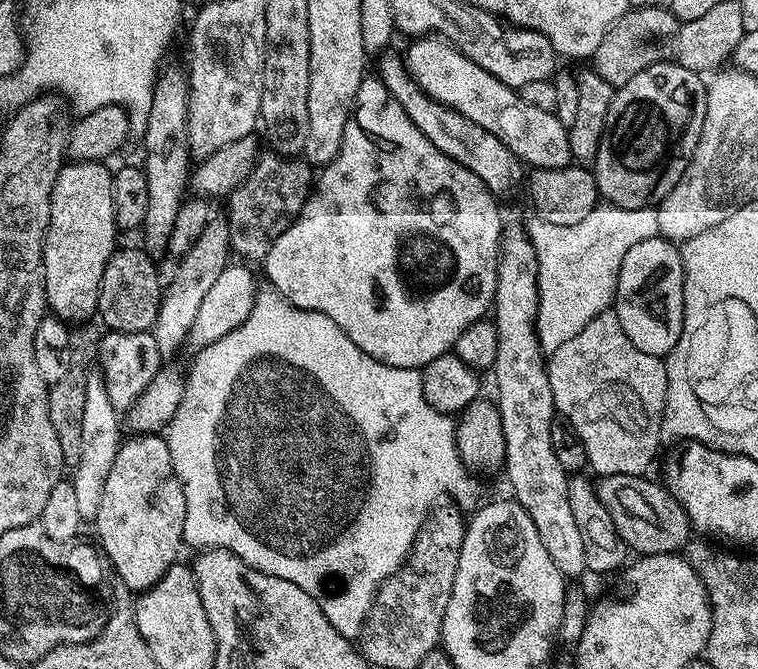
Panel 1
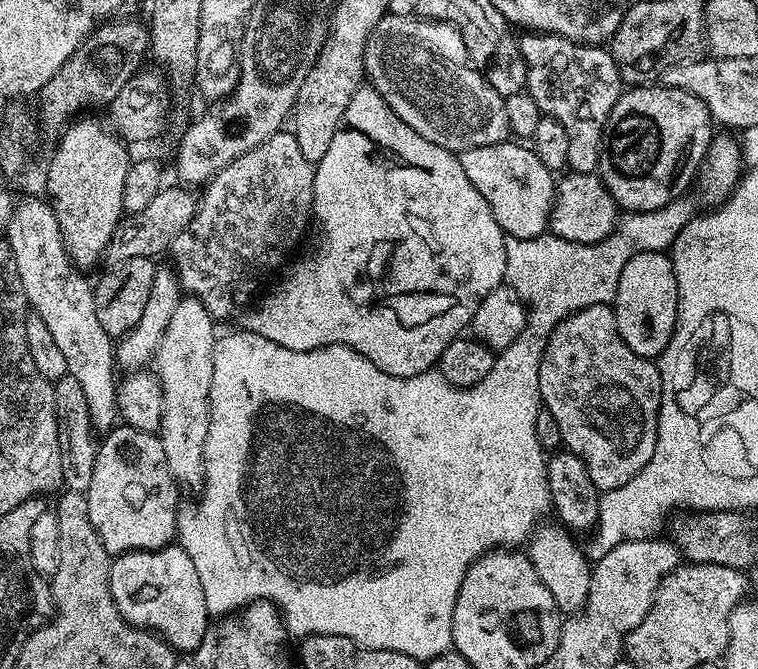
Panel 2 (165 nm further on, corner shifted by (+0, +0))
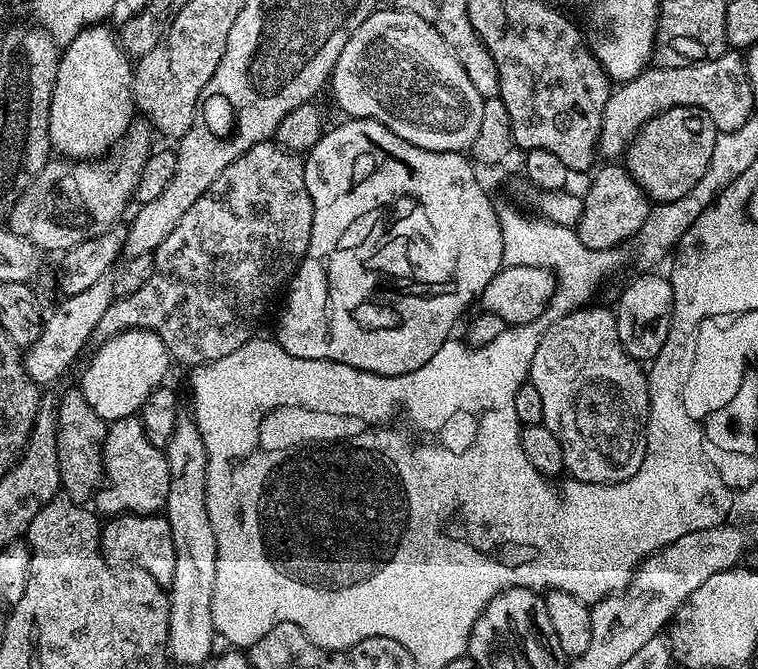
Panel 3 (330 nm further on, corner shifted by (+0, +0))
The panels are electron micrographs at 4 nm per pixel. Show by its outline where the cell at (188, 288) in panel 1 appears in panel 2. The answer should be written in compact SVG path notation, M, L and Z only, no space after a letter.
M181 298L177 302L177 305L174 306L174 312L170 316L166 330L162 333L161 341L157 344L154 357L154 371L162 386L162 418L160 419L160 431L158 433L160 441L162 442L162 450L166 450L166 462L170 466L170 474L176 479L177 485L184 487L185 484L188 488L196 489L201 487L204 478L204 442L206 440L206 430L208 429L208 399L210 398L210 386L212 385L212 378L214 376L212 351L218 339L218 331L216 332L215 326L212 324L215 324L214 318L204 309L203 302L195 298Z

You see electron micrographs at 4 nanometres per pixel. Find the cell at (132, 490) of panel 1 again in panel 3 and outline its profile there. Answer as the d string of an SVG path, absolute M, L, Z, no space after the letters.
M139 415L113 420L108 424L104 443L104 474L106 486L101 487L94 497L95 511L101 517L163 513L164 503L170 494L170 466L165 449L154 446L154 442L146 438L146 430Z

